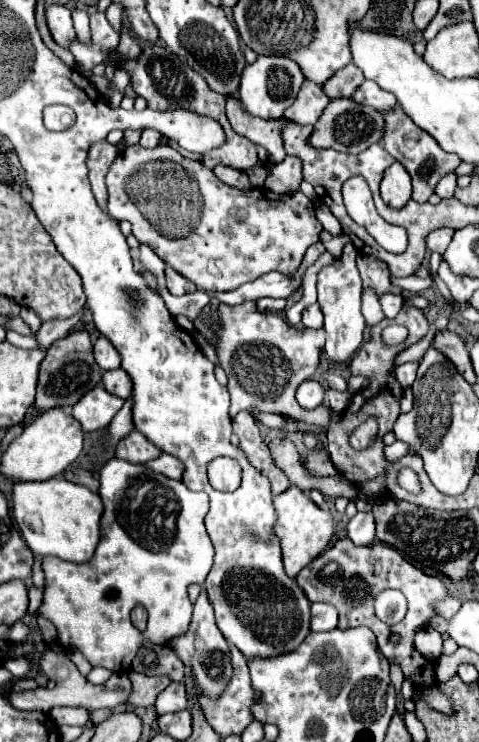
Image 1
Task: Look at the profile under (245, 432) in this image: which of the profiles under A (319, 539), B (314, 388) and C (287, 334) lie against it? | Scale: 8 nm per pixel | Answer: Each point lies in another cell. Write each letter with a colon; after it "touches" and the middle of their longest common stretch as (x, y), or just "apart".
A: touches (282, 491)
B: apart
C: touches (238, 412)

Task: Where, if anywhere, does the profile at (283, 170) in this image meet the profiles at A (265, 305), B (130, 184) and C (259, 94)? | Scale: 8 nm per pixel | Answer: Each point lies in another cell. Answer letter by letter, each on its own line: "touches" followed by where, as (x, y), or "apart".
A: apart
B: touches (280, 193)
C: apart

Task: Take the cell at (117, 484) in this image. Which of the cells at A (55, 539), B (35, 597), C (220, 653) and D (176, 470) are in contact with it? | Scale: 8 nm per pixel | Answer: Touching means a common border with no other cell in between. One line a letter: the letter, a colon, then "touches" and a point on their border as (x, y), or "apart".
A: touches (96, 546)
B: touches (41, 602)
C: touches (188, 625)
D: touches (161, 473)

